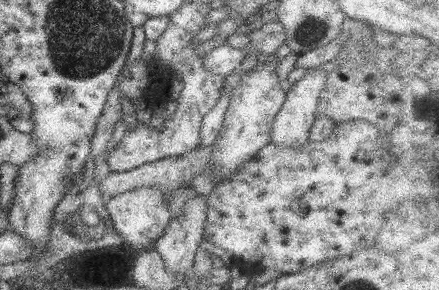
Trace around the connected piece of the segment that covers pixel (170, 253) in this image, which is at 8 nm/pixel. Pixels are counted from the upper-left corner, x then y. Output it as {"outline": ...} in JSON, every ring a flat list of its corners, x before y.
{"outline":[[194,193,182,206,180,217,170,220,161,238,154,242,152,248,160,256,166,272,190,272,195,251,203,239,205,216,206,196]]}

